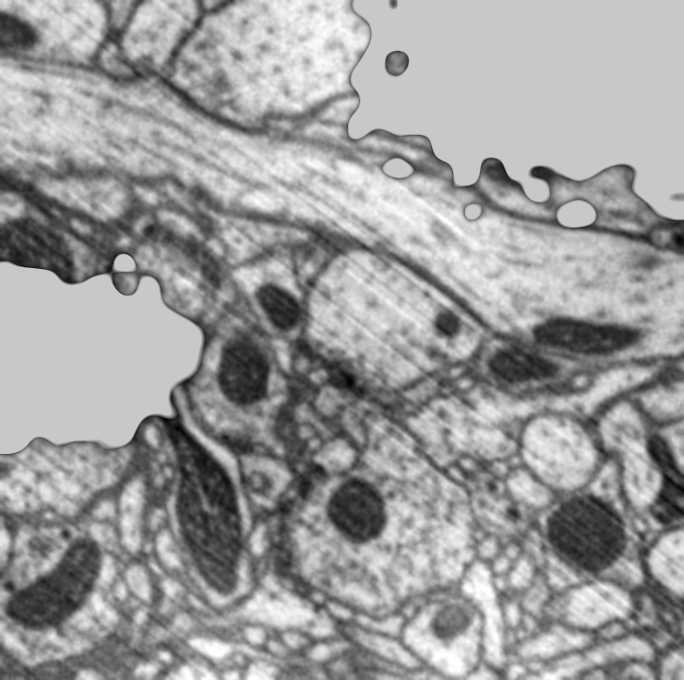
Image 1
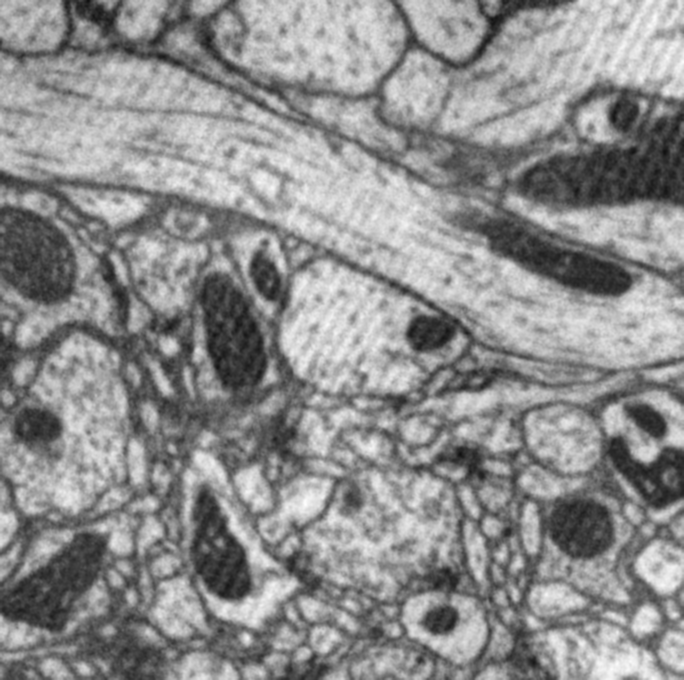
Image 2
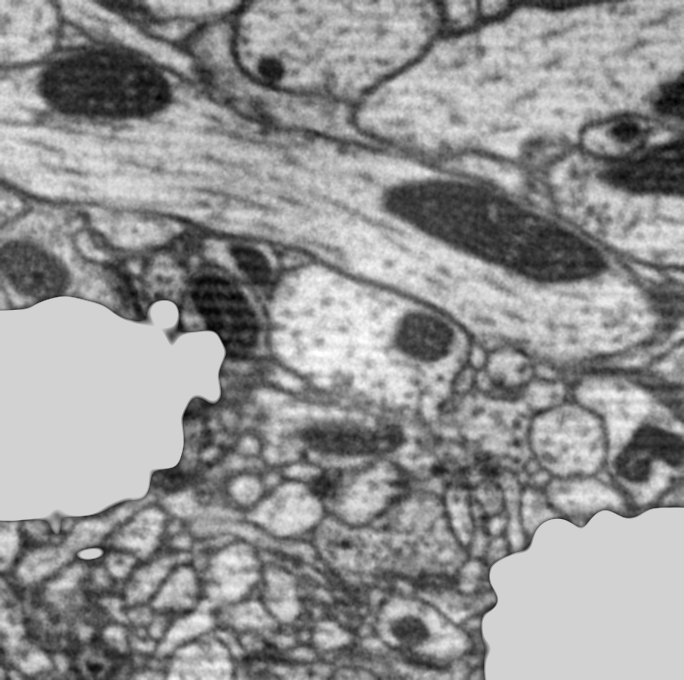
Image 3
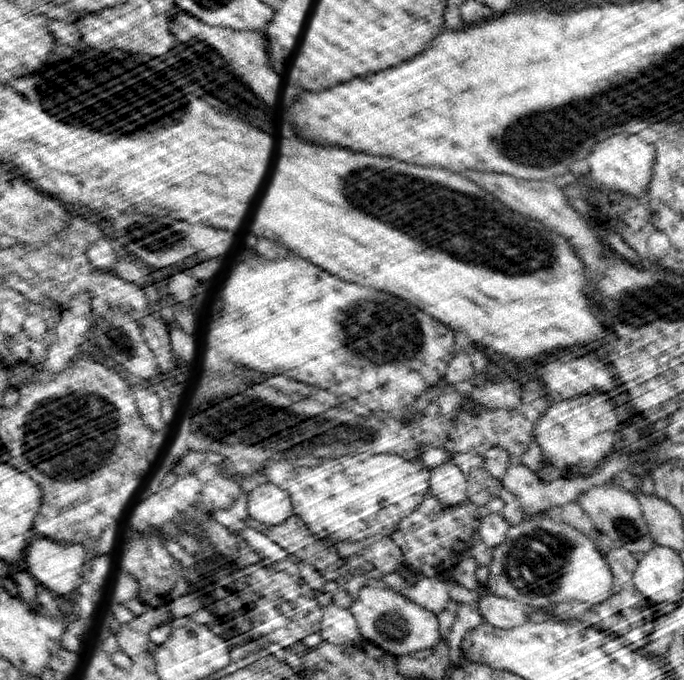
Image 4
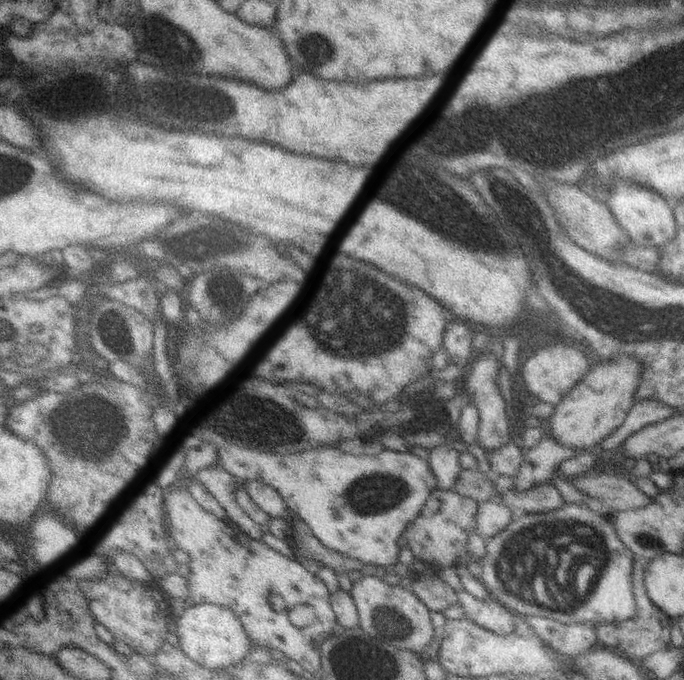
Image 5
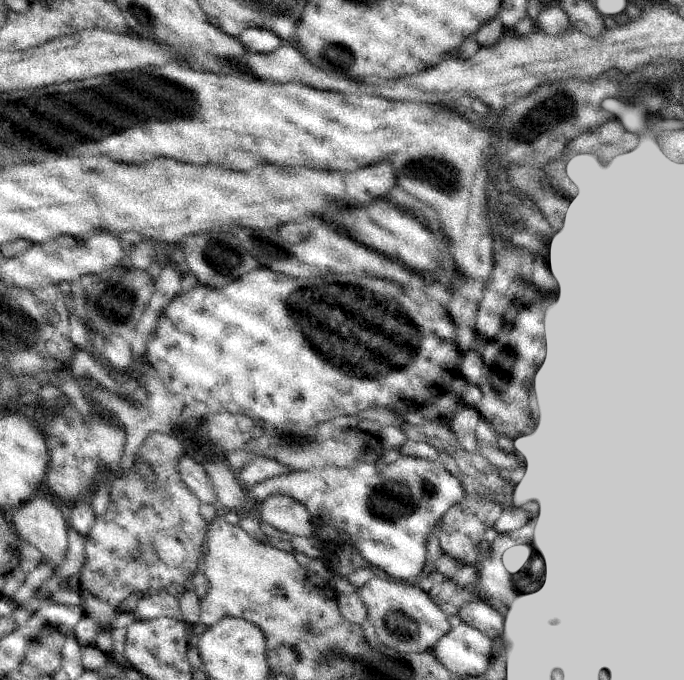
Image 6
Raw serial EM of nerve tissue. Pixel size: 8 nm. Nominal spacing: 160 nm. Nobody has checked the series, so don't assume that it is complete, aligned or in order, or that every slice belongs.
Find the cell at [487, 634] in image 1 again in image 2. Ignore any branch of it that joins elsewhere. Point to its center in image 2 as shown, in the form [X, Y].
[478, 553]

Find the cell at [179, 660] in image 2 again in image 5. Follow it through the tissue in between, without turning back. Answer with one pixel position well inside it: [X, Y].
[214, 636]

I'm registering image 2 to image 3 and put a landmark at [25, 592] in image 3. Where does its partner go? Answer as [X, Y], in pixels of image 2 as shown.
[20, 580]

